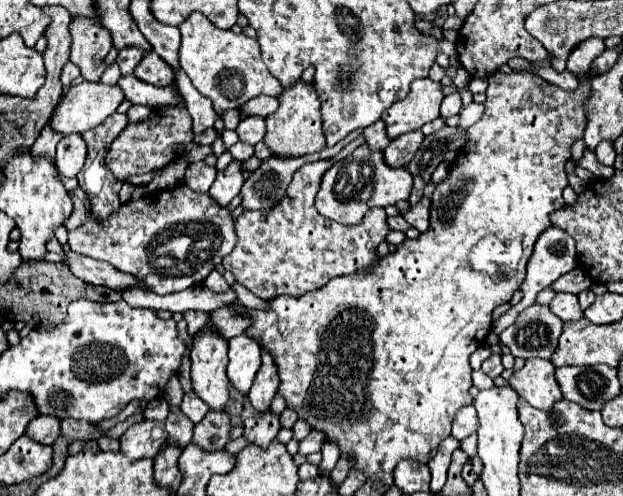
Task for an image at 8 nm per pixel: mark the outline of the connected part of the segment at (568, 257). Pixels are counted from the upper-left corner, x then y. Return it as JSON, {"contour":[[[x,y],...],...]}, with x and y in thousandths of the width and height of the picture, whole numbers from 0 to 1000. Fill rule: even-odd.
{"contour":[[[880,458],[873,470],[867,470],[867,478],[864,478],[864,486],[860,486],[860,494],[857,494],[857,510],[854,510],[854,518],[851,518],[851,526],[848,526],[844,558],[841,558],[841,567],[838,567],[838,575],[835,575],[835,583],[838,583],[838,591],[841,591],[841,603],[838,603],[831,615],[819,619],[819,627],[809,631],[809,635],[793,651],[790,663],[793,663],[796,671],[806,671],[815,655],[822,655],[822,651],[828,647],[828,639],[831,639],[831,631],[835,631],[838,623],[844,623],[848,615],[857,611],[860,595],[864,595],[870,583],[876,583],[886,567],[892,567],[899,554],[918,546],[921,538],[925,538],[925,498],[921,498],[921,482],[918,482],[912,470],[905,470],[902,462],[896,462],[896,458]]]}

